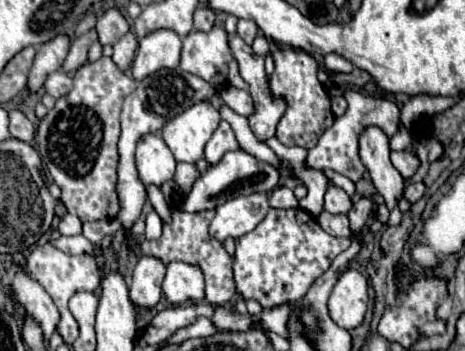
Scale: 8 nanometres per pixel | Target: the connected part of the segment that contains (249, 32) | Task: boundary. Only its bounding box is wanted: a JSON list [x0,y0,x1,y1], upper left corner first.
[238,20,258,44]

